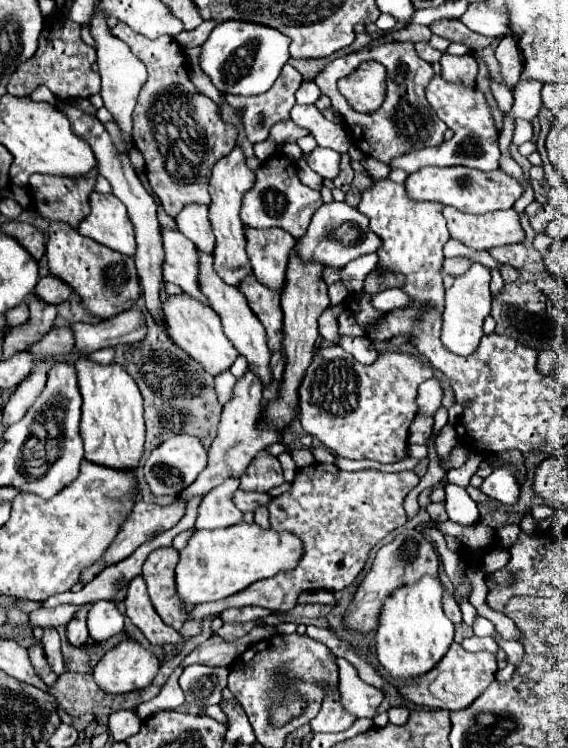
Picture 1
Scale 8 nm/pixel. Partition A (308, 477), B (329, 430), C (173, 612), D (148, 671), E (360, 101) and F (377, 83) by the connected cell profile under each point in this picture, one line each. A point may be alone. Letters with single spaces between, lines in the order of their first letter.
A
B
C
D
E F

